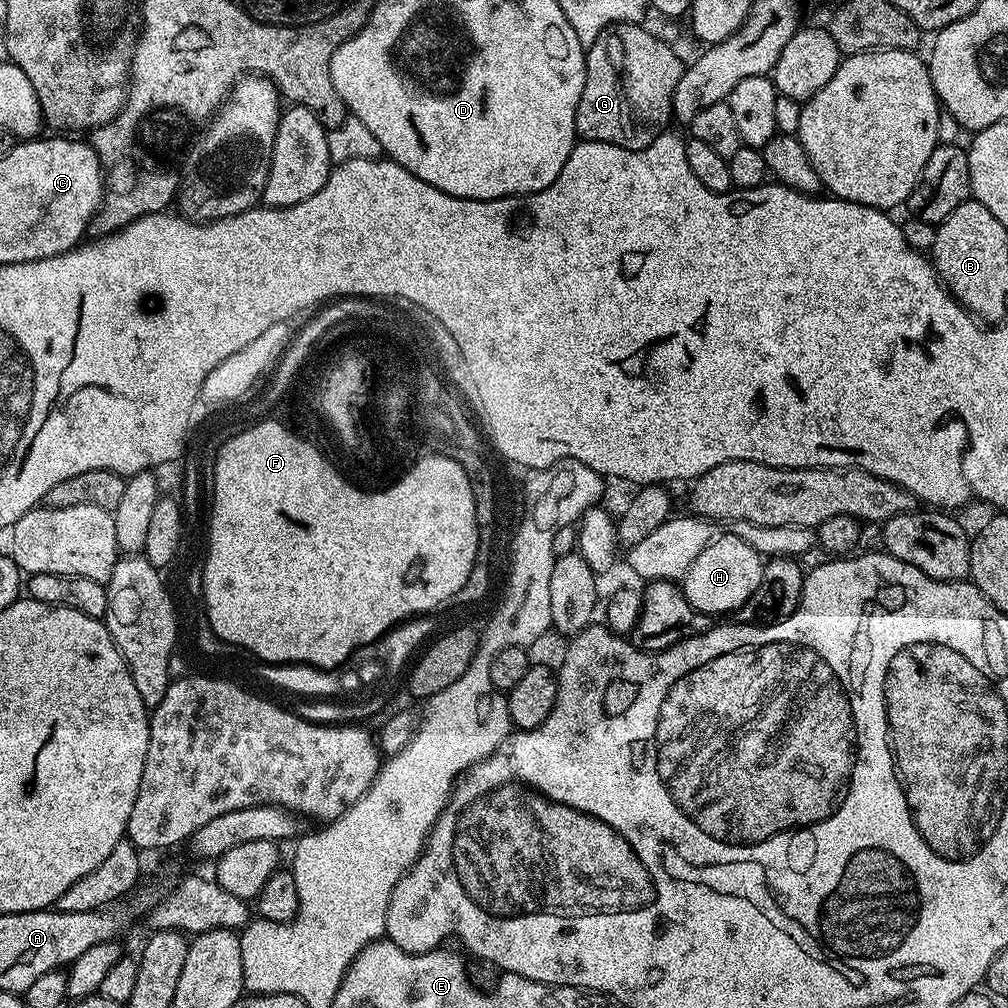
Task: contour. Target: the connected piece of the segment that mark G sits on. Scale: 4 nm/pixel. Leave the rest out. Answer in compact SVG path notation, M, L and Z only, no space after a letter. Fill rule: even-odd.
M640 22L634 24L612 24L606 30L602 30L602 34L598 34L598 38L586 49L584 58L586 82L582 86L582 98L576 107L576 135L580 140L597 140L598 142L606 142L614 146L622 146L631 152L637 152L653 144L669 127L668 119L671 121L674 116L672 110L672 95L676 92L676 87L682 78L686 64L685 61L680 61L679 54L676 53L666 41L659 40L652 32L647 32L647 30L643 28L644 26L645 25Z

